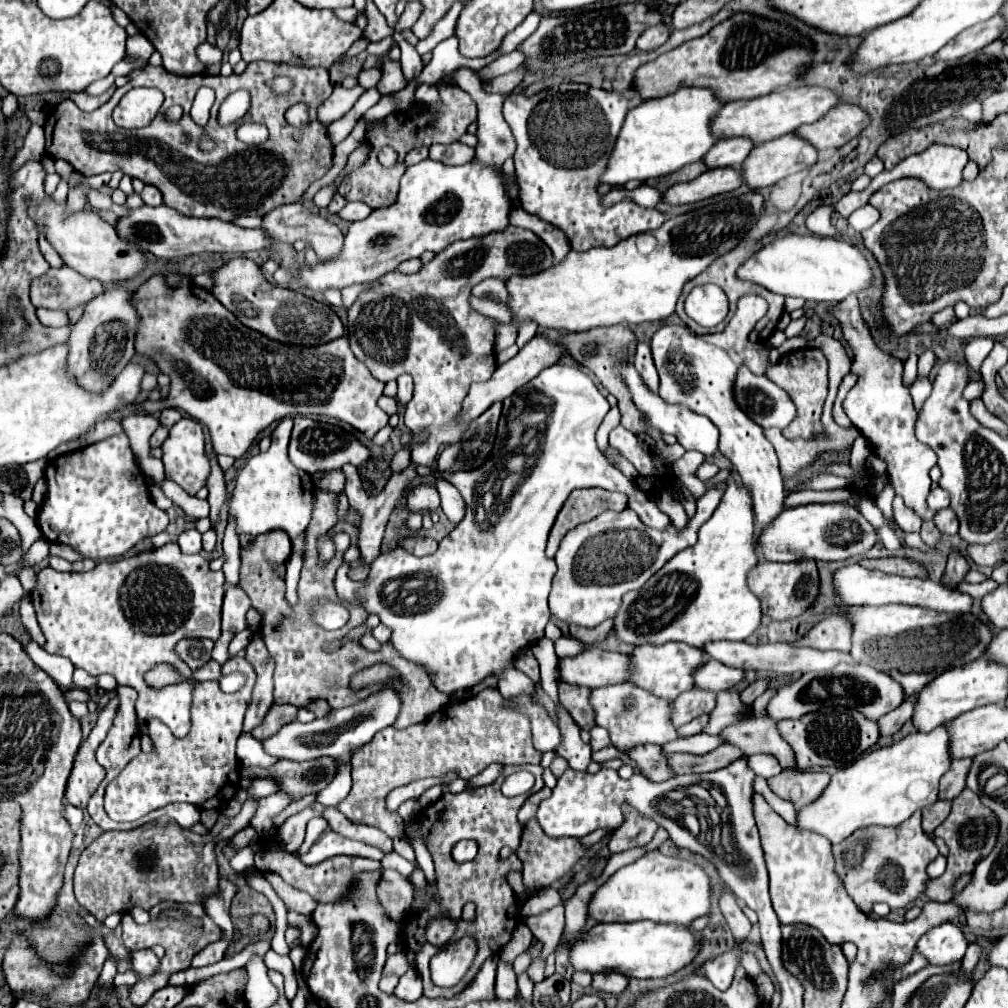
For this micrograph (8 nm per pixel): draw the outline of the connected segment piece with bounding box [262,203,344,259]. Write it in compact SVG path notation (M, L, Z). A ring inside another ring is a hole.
M302 203L276 207L274 211L266 213L262 229L268 231L268 235L272 235L274 239L280 239L282 243L294 243L298 239L308 241L320 259L330 259L332 255L338 255L340 247L342 247L342 241L344 241L344 235L338 229L336 223L332 223L330 219L326 219L318 213L310 213Z

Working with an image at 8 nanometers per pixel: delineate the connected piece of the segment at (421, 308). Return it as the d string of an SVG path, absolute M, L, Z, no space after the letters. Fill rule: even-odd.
M512 227L494 231L484 237L456 241L426 263L420 273L402 275L398 271L380 277L378 285L370 293L362 293L360 299L348 309L348 339L354 355L368 365L372 375L382 383L396 379L402 373L414 377L414 397L405 406L404 423L414 435L426 431L424 439L412 445L412 461L416 465L432 467L440 445L452 445L462 441L468 431L468 423L460 419L462 401L468 395L468 387L476 381L488 381L496 369L494 341L496 331L490 317L480 315L470 307L470 291L476 283L488 277L510 279L512 275L536 275L552 267L552 251L546 243L528 229Z

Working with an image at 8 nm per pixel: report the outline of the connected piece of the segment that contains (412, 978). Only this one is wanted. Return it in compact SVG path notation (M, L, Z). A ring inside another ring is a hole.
M416 969L406 971L400 977L400 983L396 985L394 995L400 997L400 999L404 999L404 1001L416 1001L416 999L422 997L422 979L420 979L420 975L418 975Z

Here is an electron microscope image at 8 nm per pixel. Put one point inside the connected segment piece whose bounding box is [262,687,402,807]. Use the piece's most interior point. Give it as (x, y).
(339, 734)

